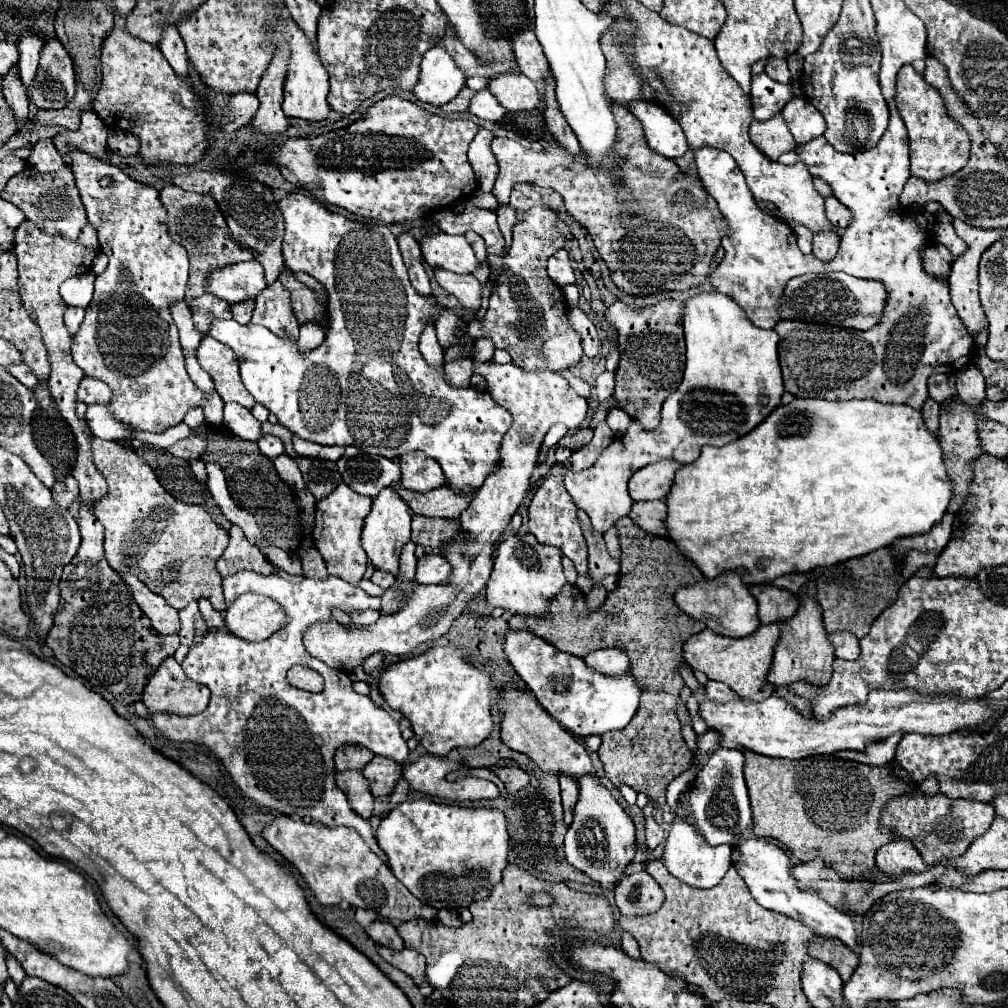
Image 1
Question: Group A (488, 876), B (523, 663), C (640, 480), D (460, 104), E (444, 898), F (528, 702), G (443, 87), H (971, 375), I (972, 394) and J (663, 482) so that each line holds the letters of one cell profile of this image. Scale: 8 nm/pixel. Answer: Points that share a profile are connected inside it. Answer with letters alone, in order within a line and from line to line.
A E
B
C J
D
F
G
H I

